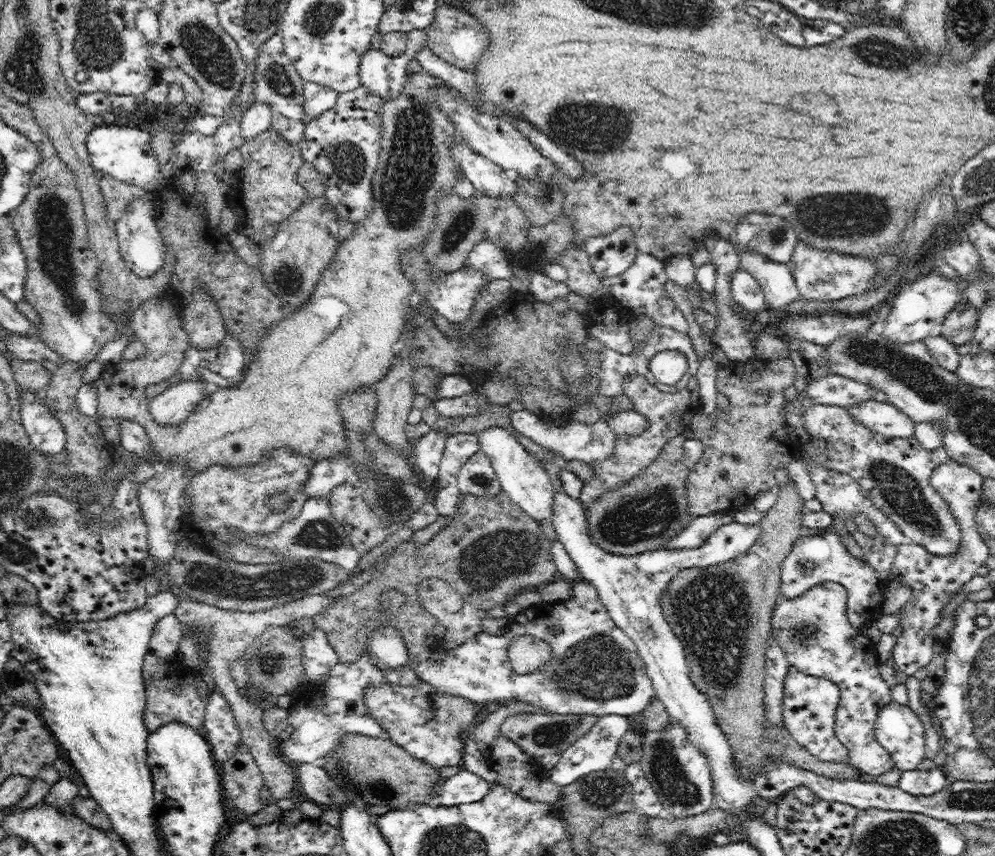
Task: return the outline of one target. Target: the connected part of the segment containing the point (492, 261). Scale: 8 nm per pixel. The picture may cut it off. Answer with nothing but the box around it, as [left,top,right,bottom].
[464,239,513,284]

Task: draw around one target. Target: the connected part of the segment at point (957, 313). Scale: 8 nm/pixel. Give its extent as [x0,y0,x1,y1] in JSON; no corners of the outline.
[941,298,979,347]

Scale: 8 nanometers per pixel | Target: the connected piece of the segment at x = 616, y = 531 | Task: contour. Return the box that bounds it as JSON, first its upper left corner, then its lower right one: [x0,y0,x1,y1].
[588,435,692,556]

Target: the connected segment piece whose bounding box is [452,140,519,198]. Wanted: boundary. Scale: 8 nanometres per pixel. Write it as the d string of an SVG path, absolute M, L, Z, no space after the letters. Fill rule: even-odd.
M462 140L458 146L454 146L452 157L461 164L465 178L473 184L477 195L508 198L516 194L519 181L508 179L501 166L478 154L468 142Z

